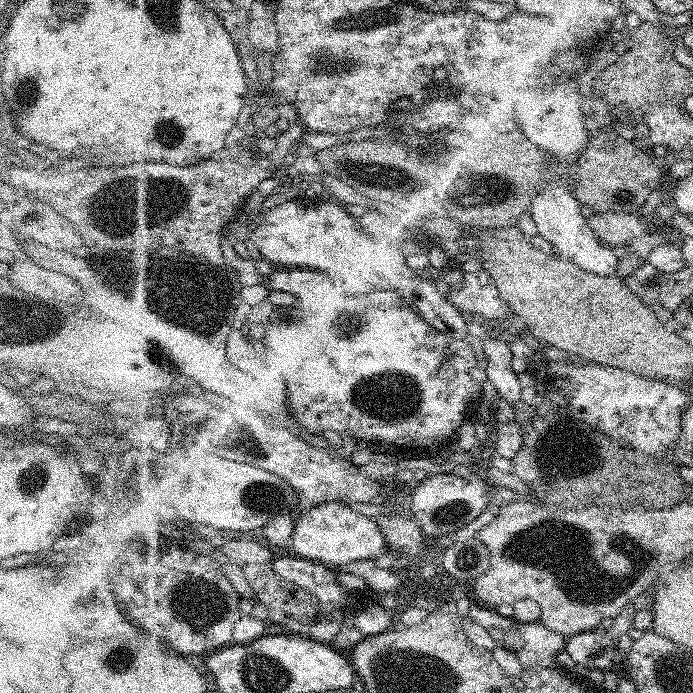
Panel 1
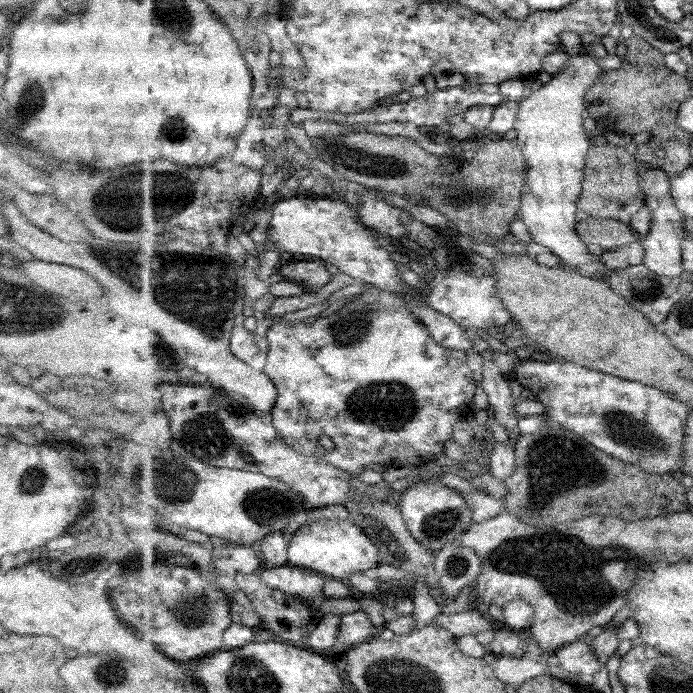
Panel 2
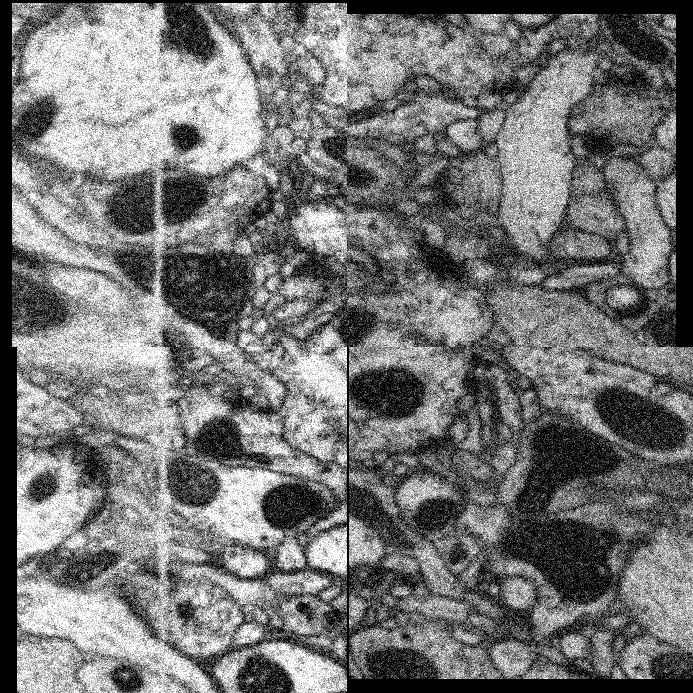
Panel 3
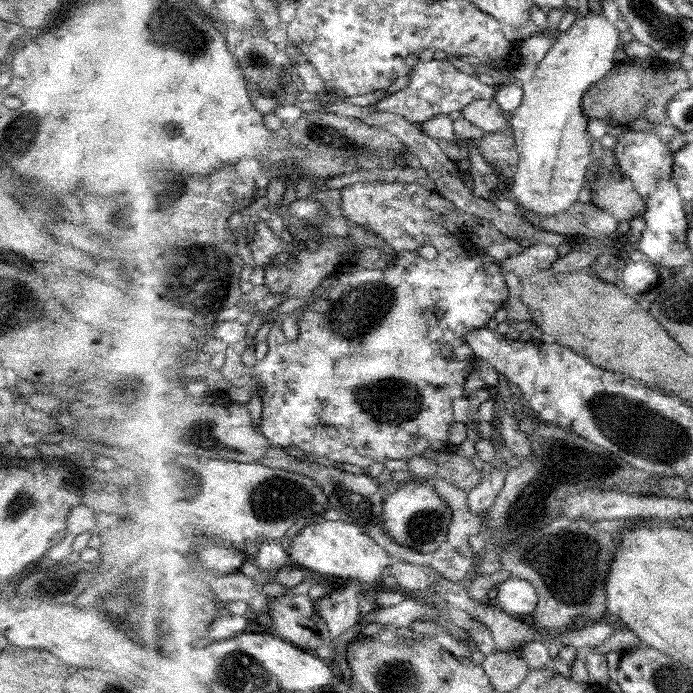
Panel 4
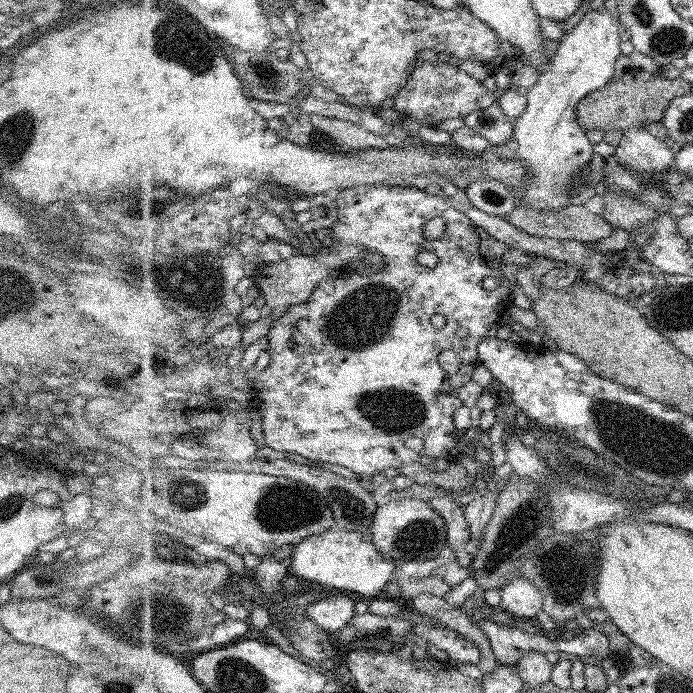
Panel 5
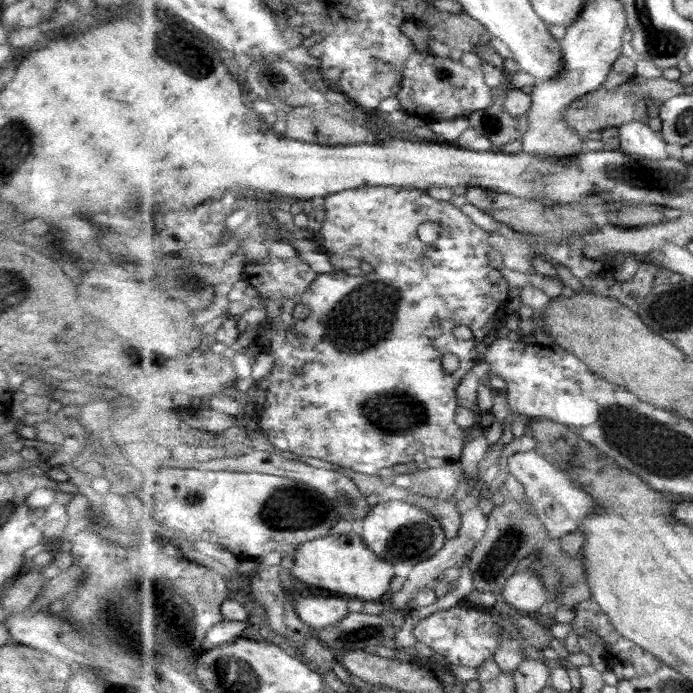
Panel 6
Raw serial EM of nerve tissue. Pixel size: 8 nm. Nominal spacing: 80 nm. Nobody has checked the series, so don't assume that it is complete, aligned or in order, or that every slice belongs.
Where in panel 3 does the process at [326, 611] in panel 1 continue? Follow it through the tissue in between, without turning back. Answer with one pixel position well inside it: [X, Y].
[306, 582]

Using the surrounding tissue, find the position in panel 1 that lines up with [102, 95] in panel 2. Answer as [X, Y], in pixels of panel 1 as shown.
[96, 102]

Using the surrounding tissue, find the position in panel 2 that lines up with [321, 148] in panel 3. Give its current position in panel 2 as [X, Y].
[310, 146]

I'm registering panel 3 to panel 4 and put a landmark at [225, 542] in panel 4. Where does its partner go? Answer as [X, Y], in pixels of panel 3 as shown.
[242, 549]

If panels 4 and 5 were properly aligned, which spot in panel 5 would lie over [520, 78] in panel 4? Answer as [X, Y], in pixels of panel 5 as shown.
[521, 86]

